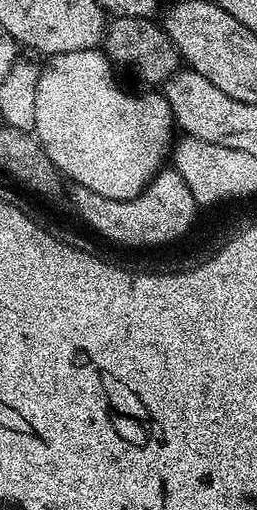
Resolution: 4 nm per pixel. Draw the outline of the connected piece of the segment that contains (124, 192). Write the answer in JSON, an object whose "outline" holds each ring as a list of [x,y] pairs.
{"outline":[[[96,48],[50,56],[45,64],[48,65],[40,68],[38,94],[34,98],[34,135],[44,147],[53,168],[67,179],[69,176],[73,185],[94,190],[102,194],[102,198],[133,200],[161,171],[165,161],[160,152],[167,153],[174,144],[174,121],[166,98],[156,90],[148,90],[152,92],[145,96],[123,92],[112,77],[112,61]]]}

